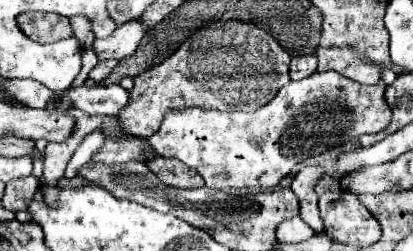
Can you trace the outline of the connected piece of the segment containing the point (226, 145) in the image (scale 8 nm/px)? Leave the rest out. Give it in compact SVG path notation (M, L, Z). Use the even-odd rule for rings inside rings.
M335 71L313 73L301 81L289 81L279 89L273 101L253 113L223 113L223 111L205 111L205 109L189 109L189 111L169 111L163 119L159 131L151 137L151 147L157 155L177 157L187 167L197 169L197 173L205 179L205 185L230 193L231 189L244 191L248 187L275 187L293 165L319 155L327 149L341 145L345 137L359 137L363 133L383 131L391 121L391 109L383 97L385 83L377 85L359 85L353 79L343 79L335 75Z

